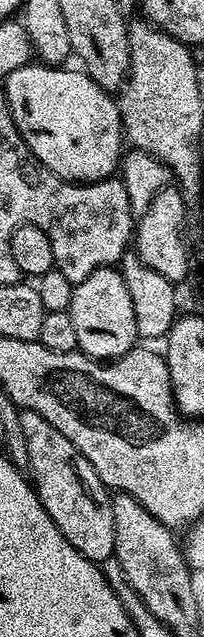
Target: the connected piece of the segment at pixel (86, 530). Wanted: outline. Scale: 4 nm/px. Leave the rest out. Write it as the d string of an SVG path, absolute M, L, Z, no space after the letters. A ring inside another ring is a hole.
M22 410L19 418L21 431L25 434L25 448L29 451L29 480L45 511L49 511L61 535L65 535L85 559L96 563L109 559L115 551L112 494L97 471L93 471L93 463L89 463L61 431L37 411Z

